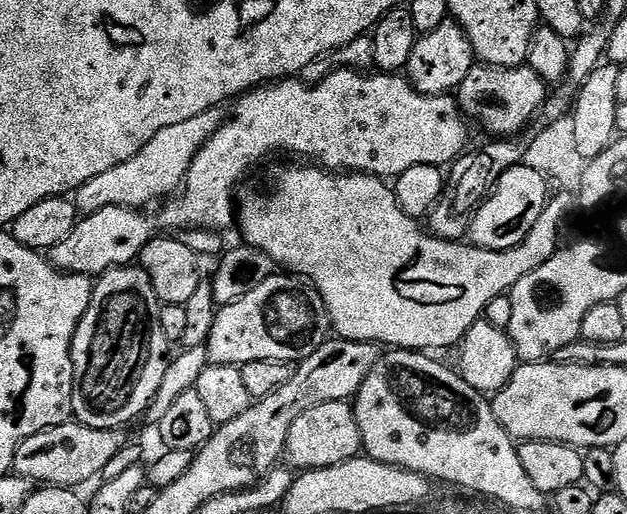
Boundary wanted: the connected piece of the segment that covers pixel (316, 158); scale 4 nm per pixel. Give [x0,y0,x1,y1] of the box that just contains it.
[158,69,468,233]

